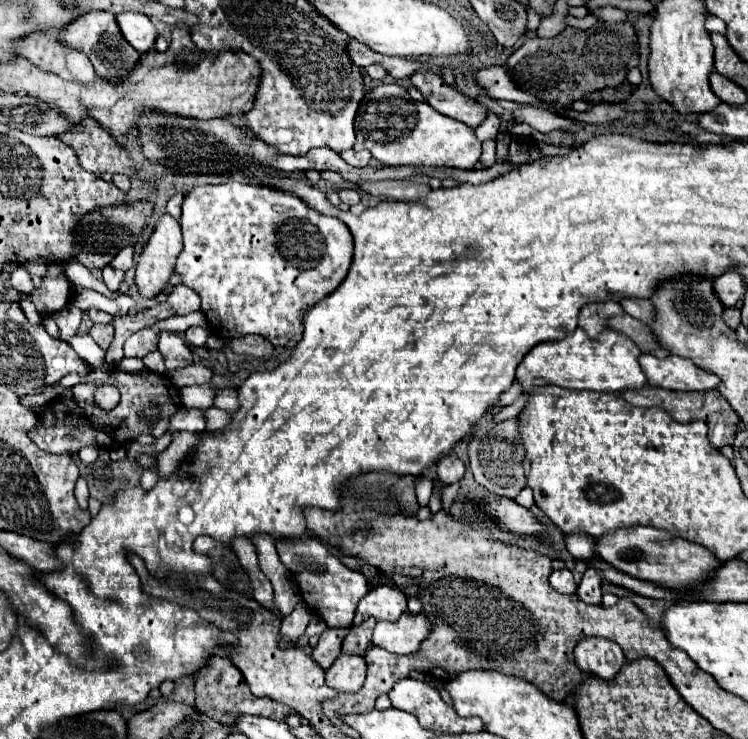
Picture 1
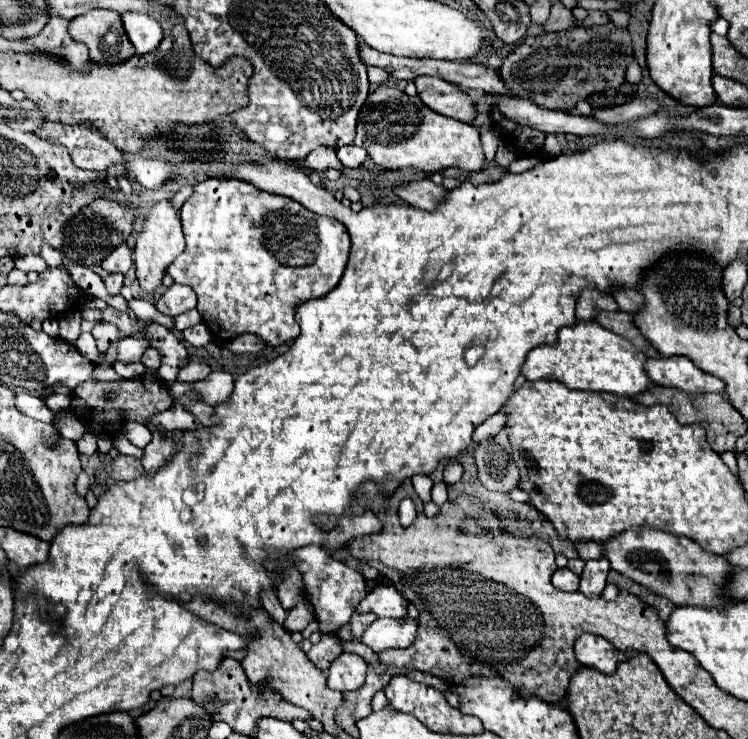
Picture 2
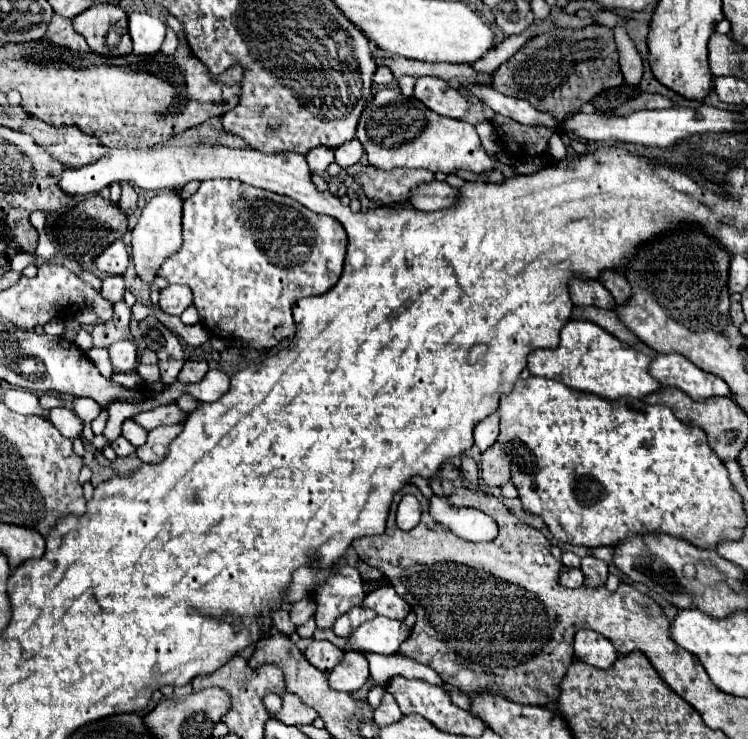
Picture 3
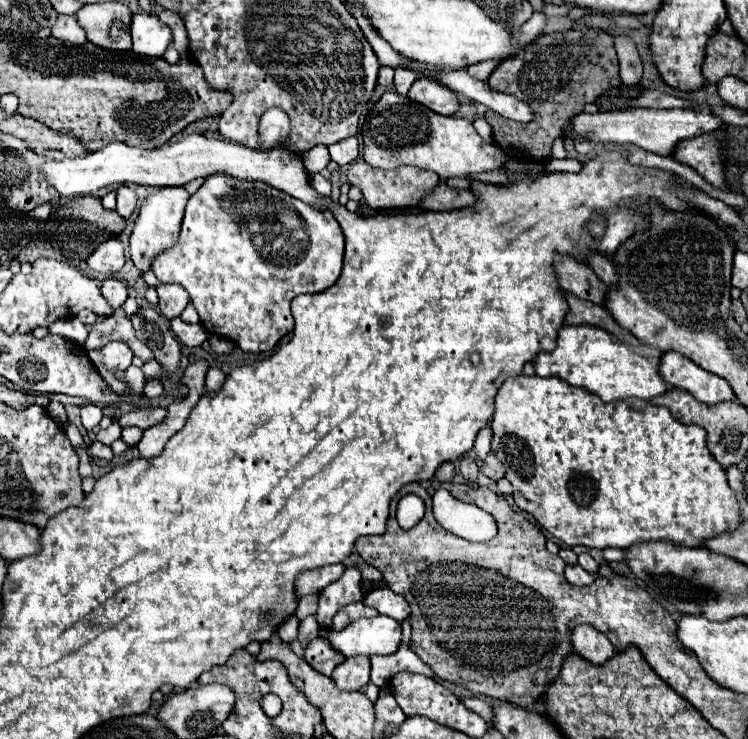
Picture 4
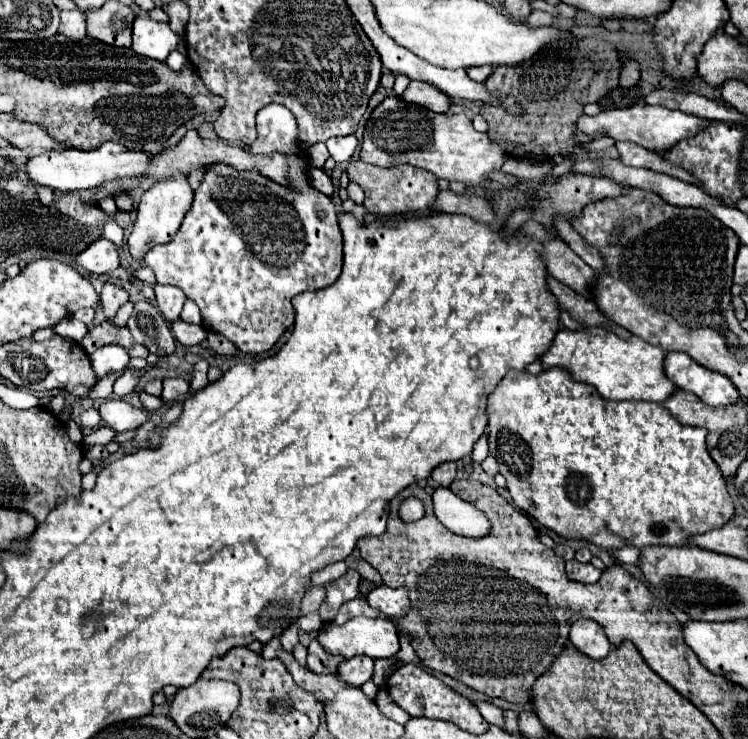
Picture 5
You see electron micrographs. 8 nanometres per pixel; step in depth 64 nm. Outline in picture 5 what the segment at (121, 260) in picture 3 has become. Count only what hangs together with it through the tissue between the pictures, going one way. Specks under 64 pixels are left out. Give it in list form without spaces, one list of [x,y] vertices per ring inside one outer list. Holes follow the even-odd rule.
[[[96,240],[82,252],[74,256],[74,262],[82,266],[88,272],[94,274],[106,274],[114,268],[118,268],[118,248],[110,240]]]

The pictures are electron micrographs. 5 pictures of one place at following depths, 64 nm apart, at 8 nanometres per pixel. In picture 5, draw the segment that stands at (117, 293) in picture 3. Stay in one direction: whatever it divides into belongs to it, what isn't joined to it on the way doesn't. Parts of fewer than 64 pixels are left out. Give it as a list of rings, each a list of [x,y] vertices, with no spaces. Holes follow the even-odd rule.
[[[106,282],[104,288],[102,288],[102,294],[100,294],[100,306],[102,306],[102,314],[104,318],[114,318],[118,308],[124,306],[128,302],[128,292]]]

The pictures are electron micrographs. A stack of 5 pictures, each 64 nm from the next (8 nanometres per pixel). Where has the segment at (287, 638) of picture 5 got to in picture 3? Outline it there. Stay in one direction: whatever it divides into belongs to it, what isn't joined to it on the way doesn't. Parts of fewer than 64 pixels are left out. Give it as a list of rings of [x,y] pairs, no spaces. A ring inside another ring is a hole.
[[[278,610],[278,612],[274,614],[274,626],[276,626],[282,634],[286,634],[286,636],[292,636],[292,634],[296,632],[296,626],[292,626],[292,620],[290,620],[288,610]]]

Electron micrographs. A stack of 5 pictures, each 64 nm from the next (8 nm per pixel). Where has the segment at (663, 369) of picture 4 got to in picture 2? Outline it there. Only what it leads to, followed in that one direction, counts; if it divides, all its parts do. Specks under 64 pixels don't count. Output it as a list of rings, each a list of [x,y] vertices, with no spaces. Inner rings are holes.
[[[670,356],[670,358],[648,358],[644,364],[646,374],[658,386],[674,386],[688,394],[722,394],[726,384],[696,368],[686,356]]]

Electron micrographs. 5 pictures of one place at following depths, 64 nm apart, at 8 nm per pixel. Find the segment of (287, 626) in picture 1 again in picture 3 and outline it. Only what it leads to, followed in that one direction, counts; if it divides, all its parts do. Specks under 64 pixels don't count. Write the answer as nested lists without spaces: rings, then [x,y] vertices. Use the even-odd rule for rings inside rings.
[[[304,598],[300,602],[294,602],[290,608],[290,618],[296,626],[302,626],[308,618],[312,618],[316,612],[316,602],[312,598]]]

